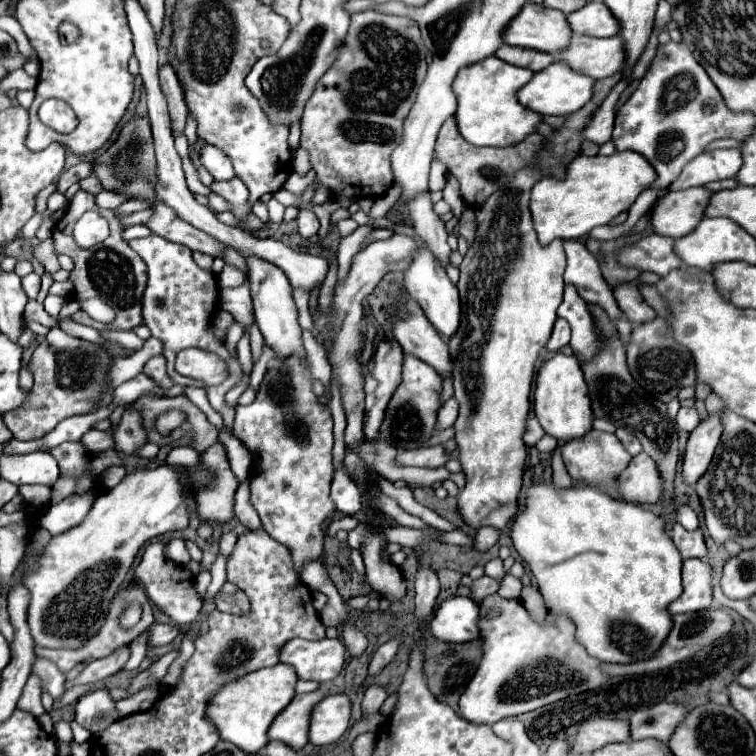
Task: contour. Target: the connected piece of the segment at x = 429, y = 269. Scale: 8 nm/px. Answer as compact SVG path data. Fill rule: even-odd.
M417 251L417 257L413 259L413 265L409 265L409 269L405 271L403 287L409 293L409 297L413 301L417 301L417 305L423 309L425 317L433 323L433 327L443 337L451 339L453 333L457 333L457 327L461 323L461 303L459 303L457 287L449 281L447 273L437 265L437 261L433 261L433 257L429 257L429 253Z

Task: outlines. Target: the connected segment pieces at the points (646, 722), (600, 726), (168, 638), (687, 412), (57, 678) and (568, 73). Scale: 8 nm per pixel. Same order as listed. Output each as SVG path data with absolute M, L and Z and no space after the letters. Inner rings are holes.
M657 703L649 709L639 709L631 717L631 739L657 739L667 741L675 729L685 719L687 709L673 703Z
M593 719L579 727L575 735L575 743L571 747L573 753L593 753L609 743L619 743L629 739L629 721L617 719Z
M155 623L155 625L151 627L151 637L149 637L149 641L151 641L151 645L155 645L155 647L169 645L169 643L173 643L173 641L177 639L179 633L181 633L181 629L175 627L175 625Z
M681 407L679 413L677 413L677 417L675 417L675 421L677 421L677 425L679 425L683 431L689 433L689 431L693 431L693 429L699 425L701 417L699 417L699 413L697 413L695 407Z
M37 657L33 661L33 671L41 677L43 689L57 701L61 699L61 695L65 693L65 675L57 669L57 665L53 665L51 661L45 661L41 657Z
M557 61L557 63L551 63L547 69L535 73L533 79L517 91L517 99L523 107L527 107L539 115L567 115L567 113L581 109L591 99L593 83L595 83L595 79L581 77L579 73L573 73L565 63ZM569 107L575 107L575 109L569 109Z

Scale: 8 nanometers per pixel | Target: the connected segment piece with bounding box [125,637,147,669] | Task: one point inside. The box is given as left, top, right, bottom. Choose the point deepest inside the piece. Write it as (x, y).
(138, 650)

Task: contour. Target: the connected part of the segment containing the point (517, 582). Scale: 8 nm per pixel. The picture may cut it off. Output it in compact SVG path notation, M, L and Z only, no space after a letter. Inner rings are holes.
M507 575L507 577L501 581L499 595L505 597L505 599L519 599L521 589L523 589L521 579L517 579L517 577L513 577L513 575Z

